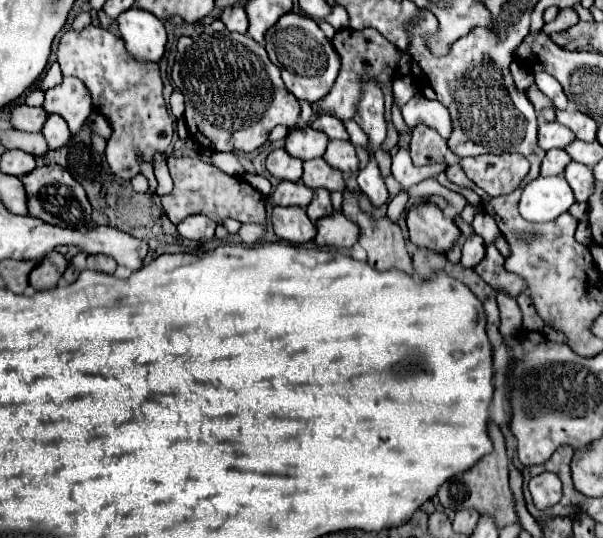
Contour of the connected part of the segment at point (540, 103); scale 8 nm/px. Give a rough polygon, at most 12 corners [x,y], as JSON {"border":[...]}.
{"border":[[536,85],[528,89],[528,99],[540,113],[554,103],[538,91]]}

